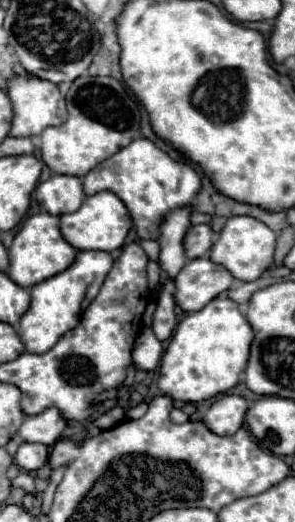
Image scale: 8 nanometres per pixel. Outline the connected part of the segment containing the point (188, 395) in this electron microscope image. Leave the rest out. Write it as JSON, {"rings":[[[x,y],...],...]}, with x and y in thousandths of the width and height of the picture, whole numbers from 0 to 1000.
{"rings":[[[732,569],[692,592],[637,600],[597,626],[576,661],[549,684],[536,741],[556,757],[603,768],[692,768],[780,749],[834,707],[854,626],[807,596],[807,580],[773,569]]]}

